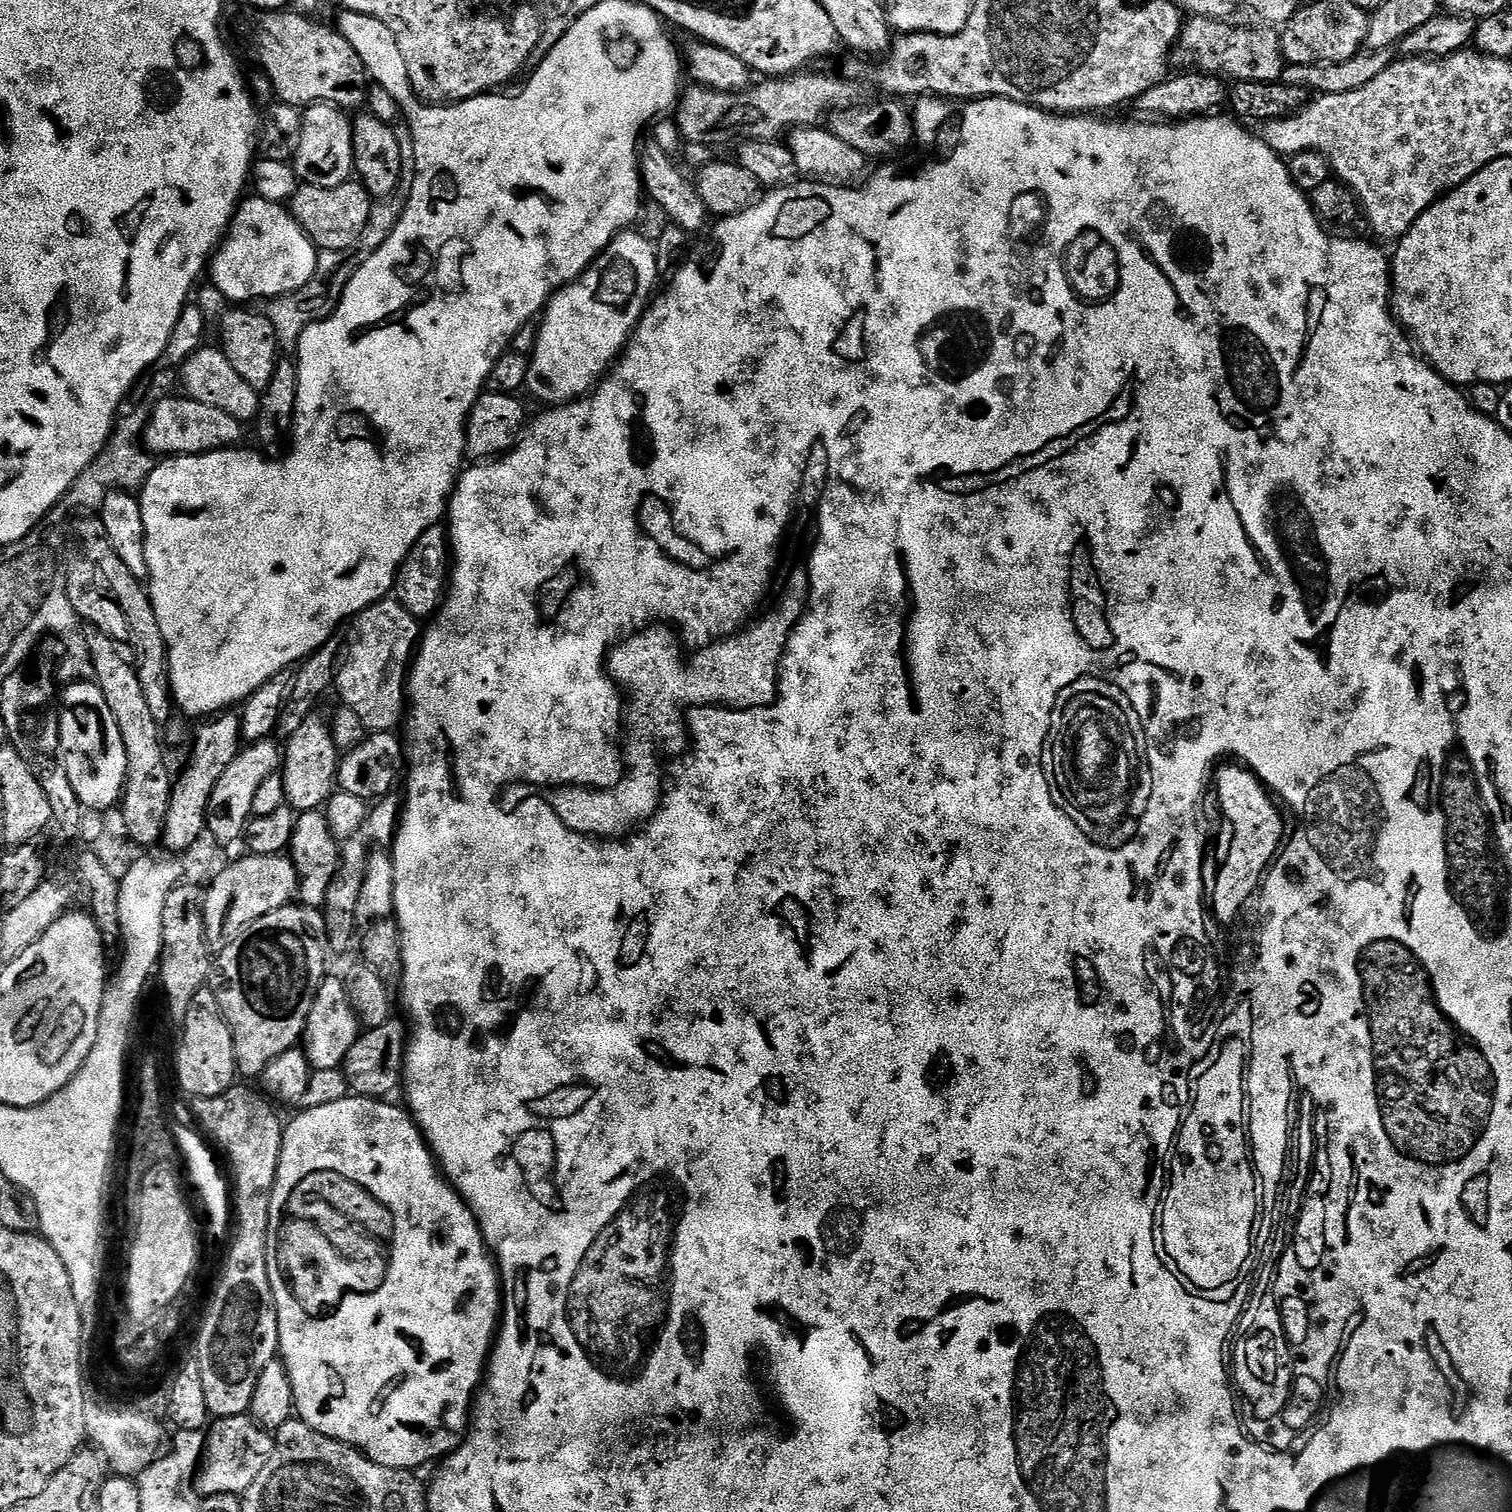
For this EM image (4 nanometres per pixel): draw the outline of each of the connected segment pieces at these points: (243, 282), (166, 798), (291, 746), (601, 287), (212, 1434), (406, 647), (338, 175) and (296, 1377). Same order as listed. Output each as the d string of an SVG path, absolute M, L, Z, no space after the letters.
M255 194L241 200L232 216L232 225L220 241L210 261L211 287L217 288L228 301L236 306L248 306L251 300L267 302L277 298L291 297L293 292L302 290L316 273L318 249L312 239L304 232L304 227L292 217L291 211L284 204L275 204Z
M88 626L83 629L83 633L88 647L87 659L92 660L92 668L96 671L95 683L99 684L114 714L114 722L118 722L118 730L126 746L128 777L124 783L122 803L118 808L118 812L124 815L123 831L132 842L141 846L159 845L166 826L166 810L170 810L170 794L174 783L173 773L168 773L168 764L164 761L164 740L160 737L162 725L156 721L146 702L142 682L136 673L132 649L127 643L101 628Z
M319 714L310 715L297 732L286 740L282 748L282 775L286 786L286 800L297 813L323 809L337 791L340 774L341 749L332 737L332 725Z
M637 230L619 232L619 234L608 243L602 255L599 256L577 280L570 282L564 288L557 288L556 291L553 292L551 300L548 301L542 315L539 317L538 323L540 330L537 334L536 348L533 349L528 361L528 383L526 388L527 391L532 391L533 394L544 403L544 406L571 404L573 400L578 400L589 395L592 389L608 375L612 365L620 359L624 349L628 346L628 341L632 338L632 333L635 332L637 324L640 323L640 318L643 316L645 308L648 307L650 301L653 299L654 293L657 291L656 276L659 277L661 275L661 270L656 261L657 245L653 243L643 231L636 231Z
M248 1414L221 1416L215 1423L206 1432L203 1457L195 1475L195 1491L204 1498L217 1496L223 1492L232 1495L242 1494L251 1486L254 1478L262 1474L262 1466L270 1462L274 1443L273 1433L269 1429L261 1428Z
M385 598L379 604L371 604L357 616L353 616L347 625L348 637L344 640L344 649L340 652L336 664L334 692L341 696L343 707L354 710L362 718L362 726L369 733L391 732L401 727L406 716L406 685L410 665L422 636L421 621L416 620L395 599Z
M310 104L303 114L304 129L294 157L297 177L303 183L323 188L349 183L354 176L354 138L349 113L336 104Z
M349 1094L343 1100L330 1102L326 1106L317 1108L304 1108L301 1116L296 1116L292 1121L287 1121L284 1130L284 1141L282 1142L282 1154L278 1162L278 1174L274 1182L272 1191L272 1201L270 1202L270 1226L268 1227L268 1273L270 1274L270 1286L274 1294L274 1302L278 1310L278 1334L280 1335L279 1359L283 1360L290 1386L294 1390L294 1402L296 1403L295 1415L306 1426L318 1430L318 1434L326 1434L326 1438L334 1438L343 1444L351 1444L353 1448L363 1450L374 1462L391 1468L407 1468L409 1470L420 1470L423 1464L428 1464L431 1460L435 1462L443 1461L452 1455L461 1444L470 1428L470 1413L474 1408L474 1401L482 1387L482 1381L486 1376L486 1369L490 1359L490 1353L494 1347L494 1341L498 1335L498 1321L502 1316L502 1285L497 1265L490 1255L487 1241L484 1240L483 1233L480 1232L480 1221L476 1215L469 1210L465 1202L455 1188L448 1183L443 1172L440 1171L436 1157L432 1155L432 1149L428 1147L428 1141L424 1138L424 1133L416 1125L415 1120L403 1107L396 1104L388 1104L387 1099L373 1098L371 1096L358 1096Z

